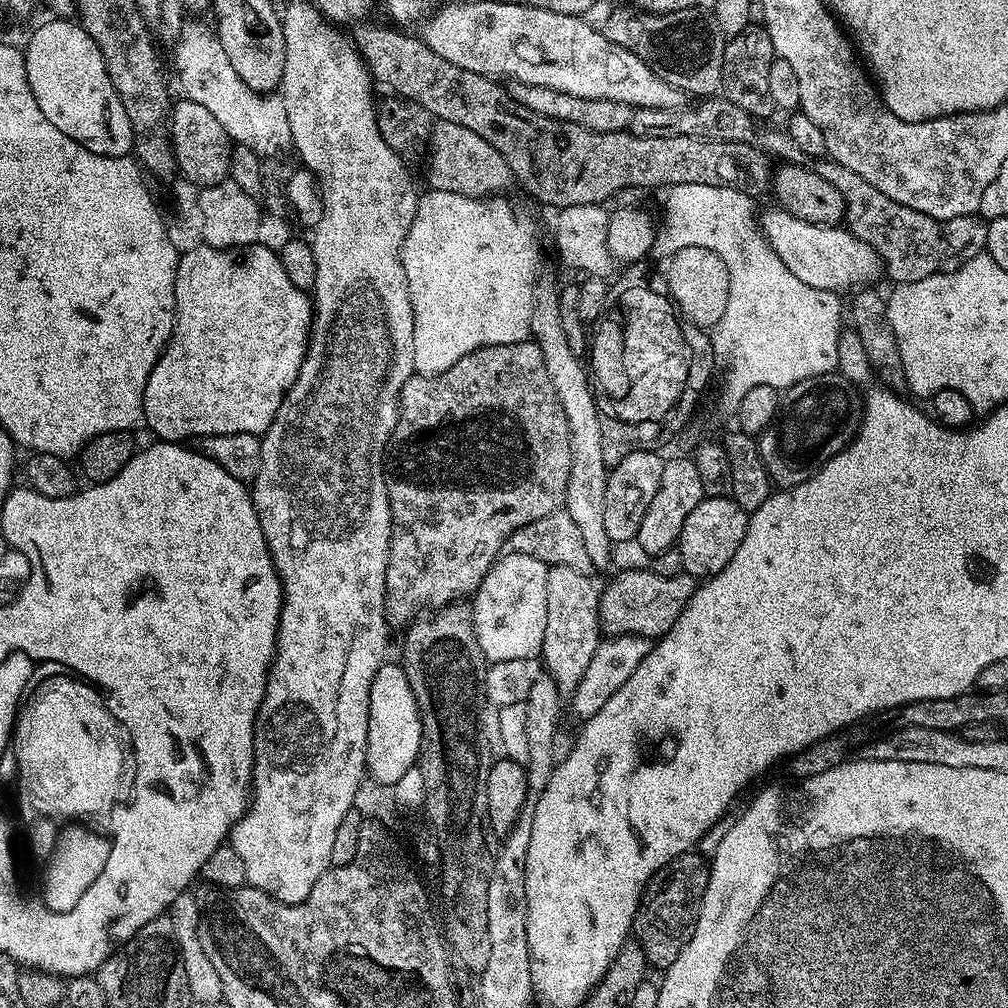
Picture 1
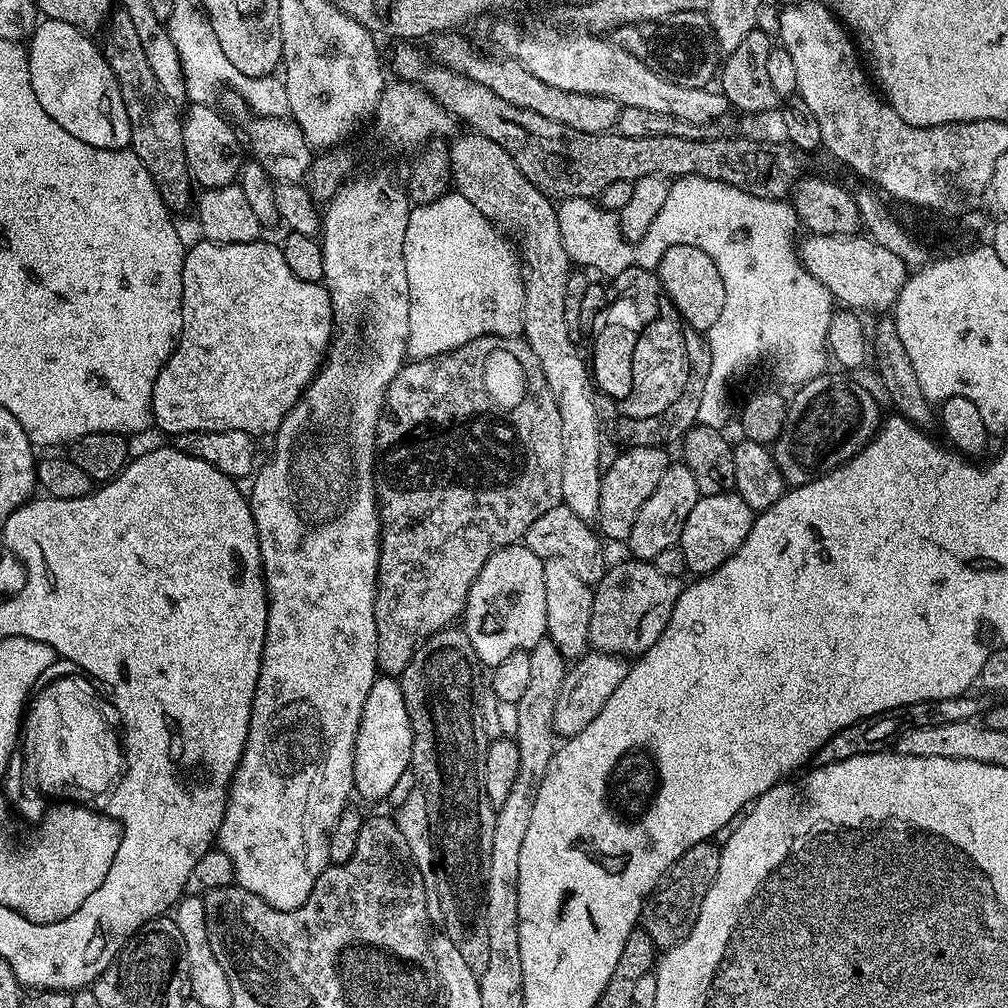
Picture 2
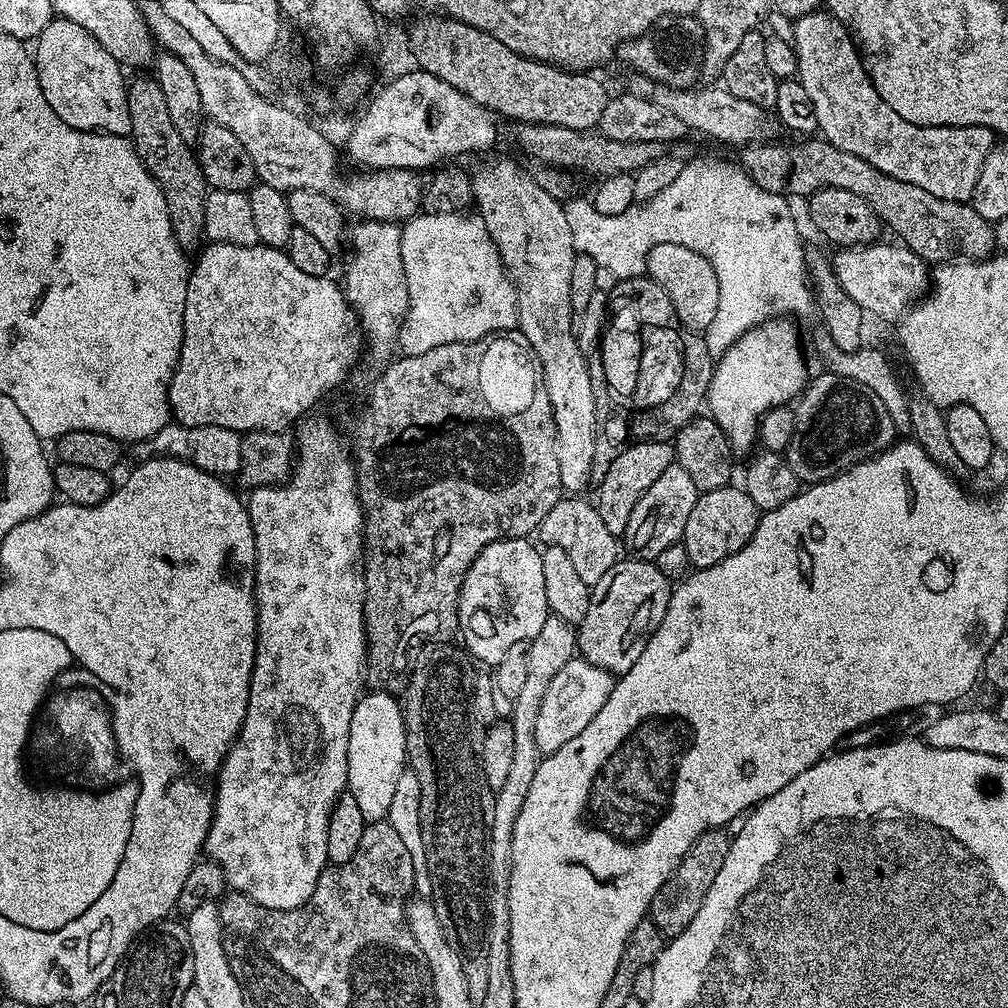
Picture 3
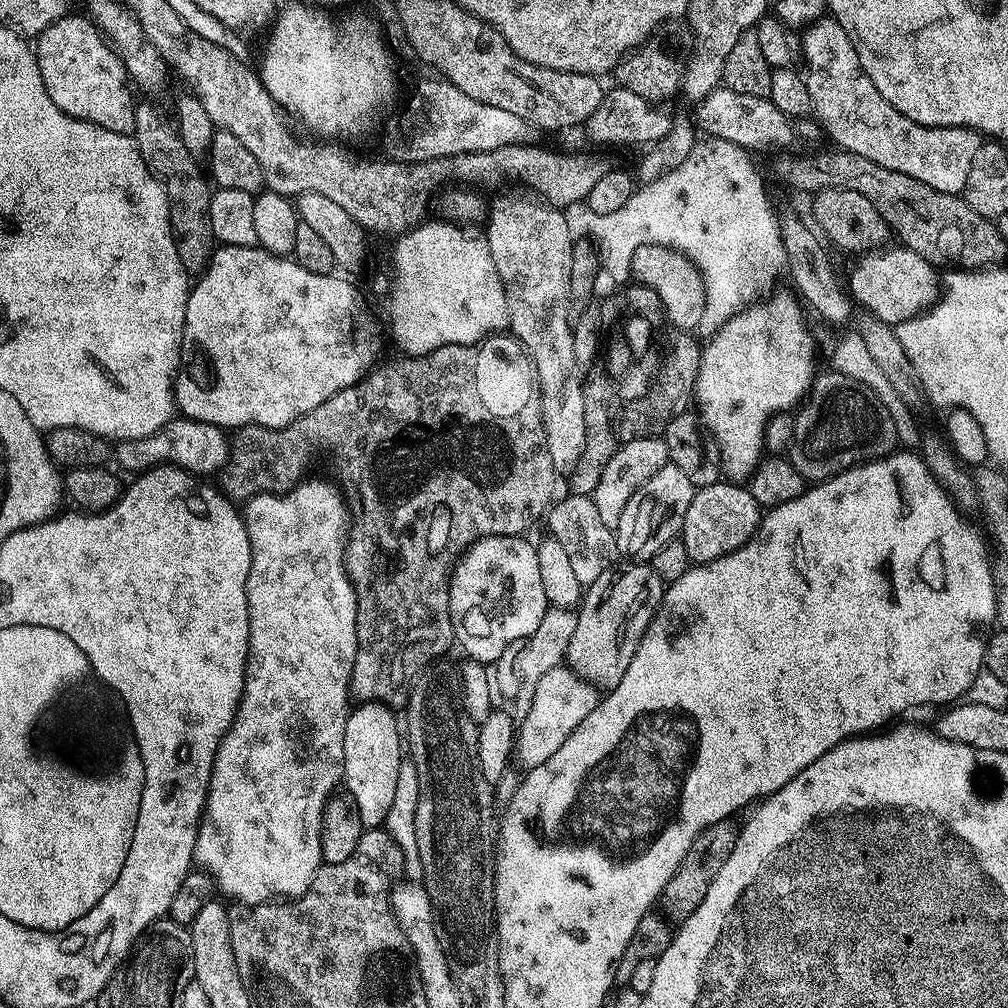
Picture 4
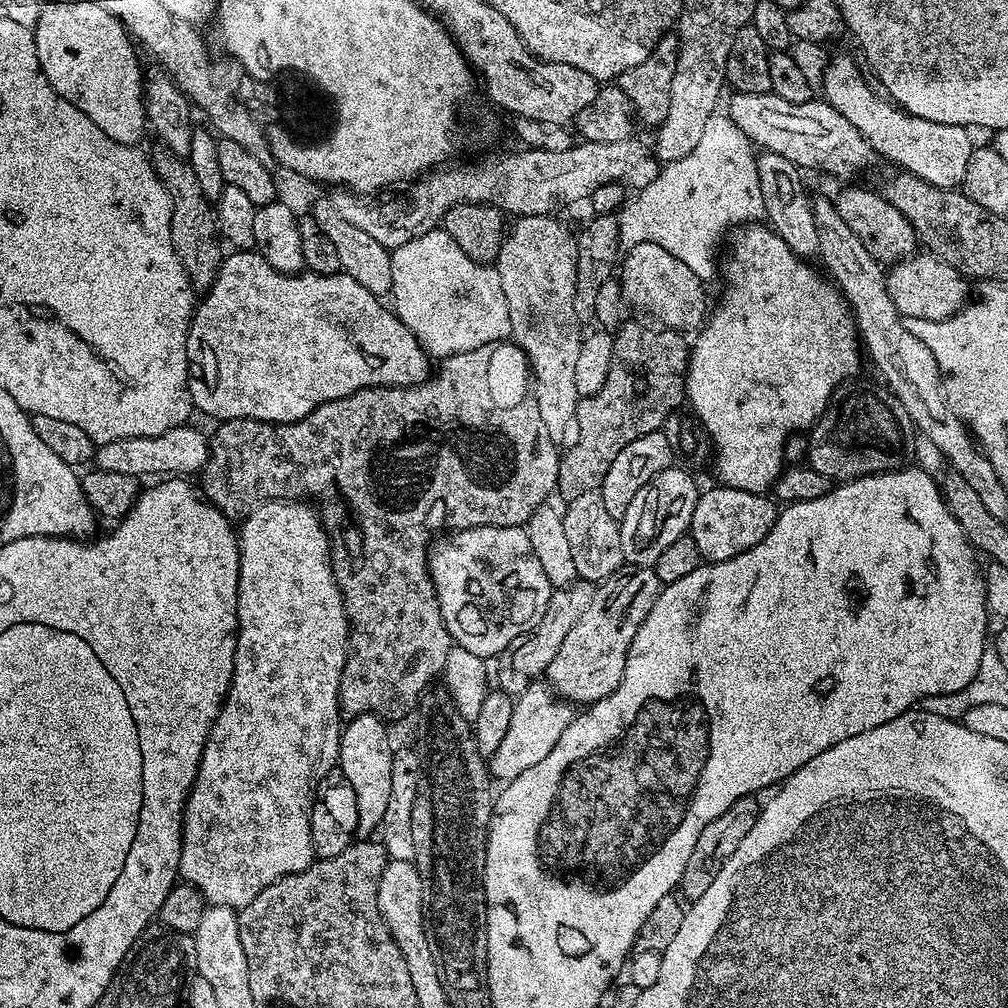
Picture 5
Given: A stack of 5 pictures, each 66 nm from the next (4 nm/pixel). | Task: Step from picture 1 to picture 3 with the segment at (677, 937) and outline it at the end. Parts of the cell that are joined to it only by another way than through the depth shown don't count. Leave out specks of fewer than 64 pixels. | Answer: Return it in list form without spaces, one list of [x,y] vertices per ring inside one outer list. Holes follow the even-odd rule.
[[[712,826],[699,833],[694,846],[690,846],[673,867],[672,876],[651,897],[650,918],[665,937],[682,934],[682,930],[694,922],[694,914],[698,914],[702,902],[706,902],[706,894],[710,894],[710,886],[714,886],[714,878],[718,878],[718,870],[722,870],[722,862],[726,862],[726,854],[732,845],[729,833],[724,832],[727,831],[723,827]]]

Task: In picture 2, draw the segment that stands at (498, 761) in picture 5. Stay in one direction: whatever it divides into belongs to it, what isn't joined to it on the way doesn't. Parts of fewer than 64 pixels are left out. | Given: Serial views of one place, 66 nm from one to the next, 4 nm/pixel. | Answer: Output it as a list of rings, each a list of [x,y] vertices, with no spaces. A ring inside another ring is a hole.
[[[589,651],[579,657],[576,664],[567,669],[564,674],[564,681],[558,690],[558,698],[552,715],[552,727],[555,735],[560,738],[577,736],[594,718],[598,718],[598,710],[606,706],[610,694],[622,686],[622,678],[626,678],[630,667],[629,661],[623,656],[614,656],[611,652]]]

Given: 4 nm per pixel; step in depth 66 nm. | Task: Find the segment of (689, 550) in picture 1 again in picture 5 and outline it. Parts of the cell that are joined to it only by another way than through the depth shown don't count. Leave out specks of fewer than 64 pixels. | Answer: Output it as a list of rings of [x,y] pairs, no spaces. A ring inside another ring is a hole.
[[[715,486],[707,492],[701,491],[698,502],[694,506],[694,518],[690,534],[697,544],[701,557],[705,561],[729,560],[762,542],[774,526],[778,508],[767,495],[759,492],[747,492],[737,488]]]

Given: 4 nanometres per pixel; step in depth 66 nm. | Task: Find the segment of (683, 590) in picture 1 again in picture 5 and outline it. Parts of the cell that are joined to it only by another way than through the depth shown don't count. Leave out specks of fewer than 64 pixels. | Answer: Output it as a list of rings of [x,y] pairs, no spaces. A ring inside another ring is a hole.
[[[625,566],[603,581],[593,591],[590,606],[586,606],[582,618],[578,618],[578,622],[570,626],[570,634],[562,638],[562,646],[558,646],[558,654],[554,654],[554,662],[550,662],[548,667],[547,683],[563,699],[576,706],[596,704],[610,695],[622,682],[622,674],[628,661],[628,647],[634,642],[634,634],[638,634],[638,626],[646,622],[646,614],[650,614],[650,606],[654,606],[659,598],[661,587],[656,569],[652,566]]]

